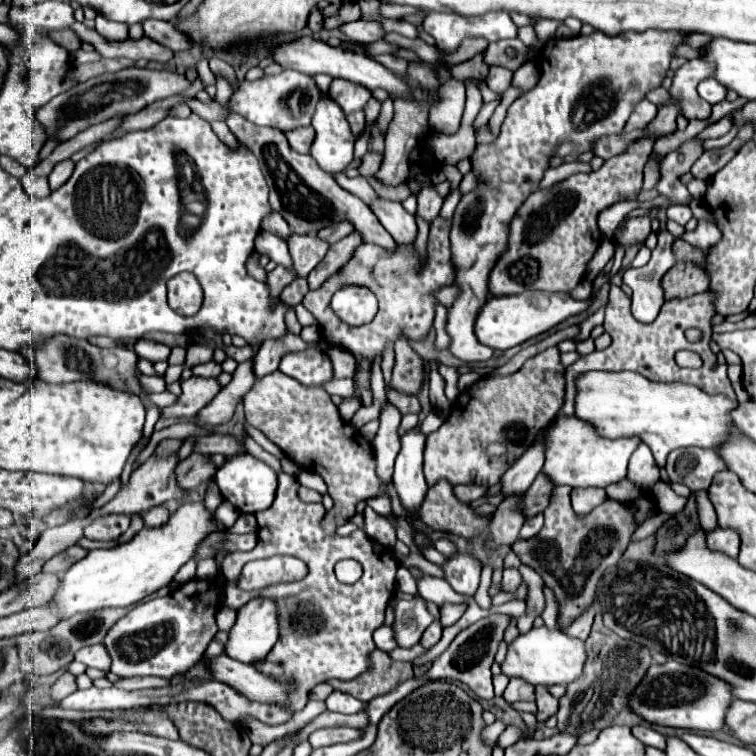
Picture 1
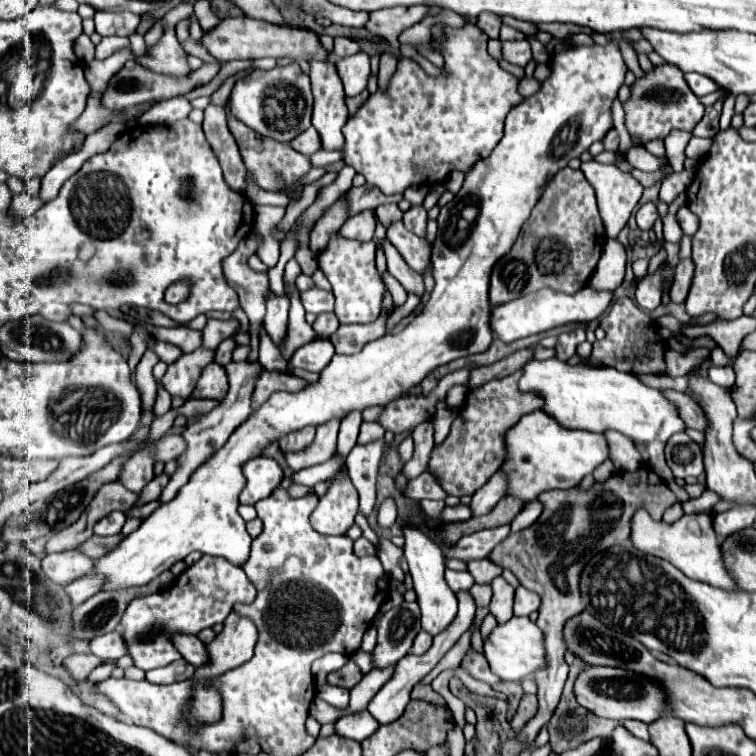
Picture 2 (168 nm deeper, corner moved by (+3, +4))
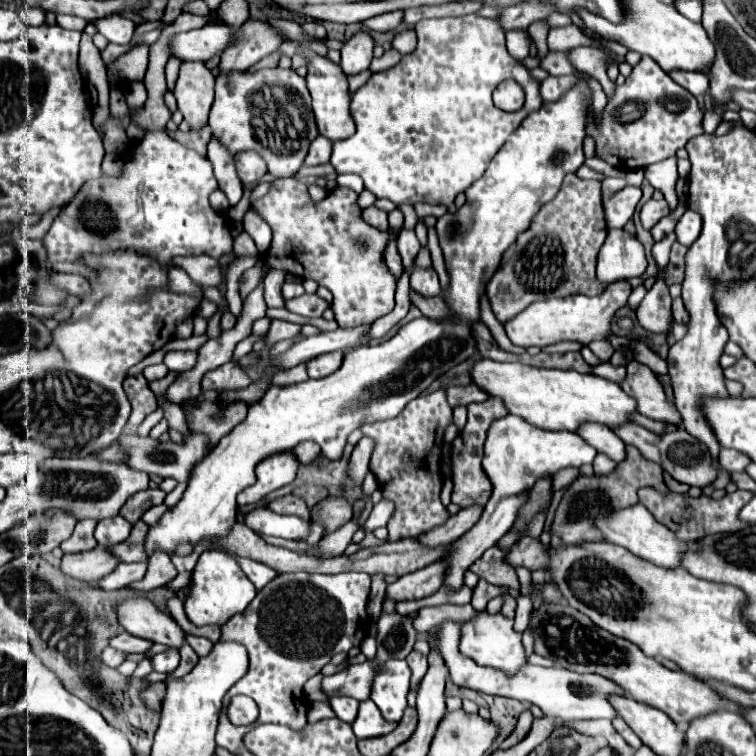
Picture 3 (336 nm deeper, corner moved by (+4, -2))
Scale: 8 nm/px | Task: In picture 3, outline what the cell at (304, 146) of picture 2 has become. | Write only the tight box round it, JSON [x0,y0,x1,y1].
[304,136,332,166]

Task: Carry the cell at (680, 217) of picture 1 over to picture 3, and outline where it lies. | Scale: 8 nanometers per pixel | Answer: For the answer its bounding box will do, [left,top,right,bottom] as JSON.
[676,208,702,246]

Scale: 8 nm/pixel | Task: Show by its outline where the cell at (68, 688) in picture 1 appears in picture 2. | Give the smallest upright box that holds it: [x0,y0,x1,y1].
[65,654,101,682]

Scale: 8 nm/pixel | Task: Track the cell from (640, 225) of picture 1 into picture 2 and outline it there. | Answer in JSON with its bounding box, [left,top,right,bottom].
[637,202,657,230]

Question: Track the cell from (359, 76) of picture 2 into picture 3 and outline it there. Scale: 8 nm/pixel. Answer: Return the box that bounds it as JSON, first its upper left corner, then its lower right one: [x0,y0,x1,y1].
[340,32,374,74]

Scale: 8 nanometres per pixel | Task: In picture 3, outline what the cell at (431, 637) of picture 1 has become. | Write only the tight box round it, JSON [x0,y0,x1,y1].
[406,652,428,690]

